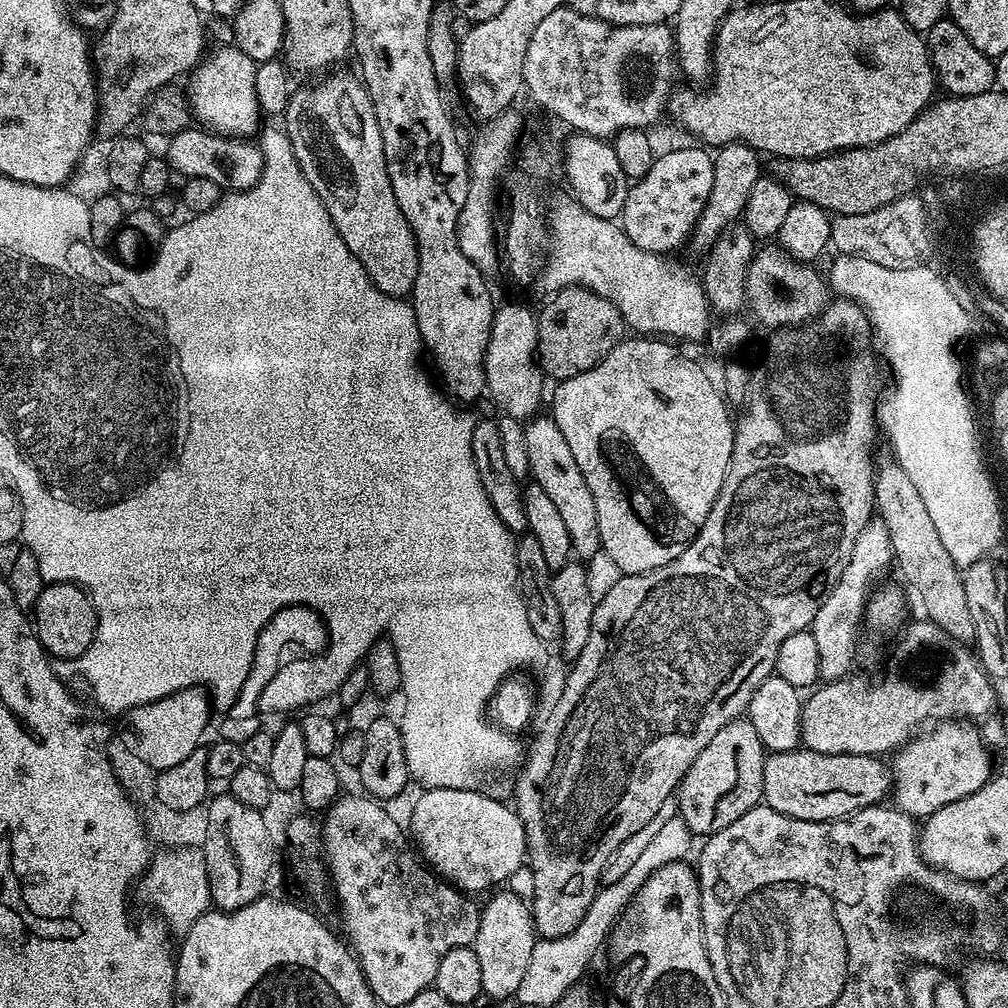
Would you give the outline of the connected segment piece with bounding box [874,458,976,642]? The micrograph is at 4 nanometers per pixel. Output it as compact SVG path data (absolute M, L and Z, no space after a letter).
M894 458L877 459L874 464L876 481L875 515L886 526L895 567L900 567L904 580L916 591L924 603L923 615L938 625L950 638L961 642L975 641L974 618L970 618L970 606L966 606L966 590L961 569L946 554L946 546L938 538L938 530L922 503L922 494L910 482L906 470Z

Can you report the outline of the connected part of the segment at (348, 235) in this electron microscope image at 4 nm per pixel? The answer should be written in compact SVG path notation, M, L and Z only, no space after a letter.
M339 72L325 75L319 81L321 84L317 86L316 92L293 91L290 106L282 117L282 127L294 146L294 158L298 158L302 174L306 174L306 182L310 182L310 186L314 186L314 194L322 198L338 234L342 234L342 242L350 246L350 254L362 262L366 274L374 286L378 286L378 290L404 298L411 293L414 278L418 278L420 250L416 246L416 235L410 230L390 186L382 130L378 126L368 90L355 75L352 77Z

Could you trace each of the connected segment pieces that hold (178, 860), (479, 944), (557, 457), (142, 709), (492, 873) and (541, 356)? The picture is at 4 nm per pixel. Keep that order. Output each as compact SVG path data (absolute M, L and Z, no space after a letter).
M171 848L160 850L148 861L148 869L138 880L138 892L148 904L157 908L159 919L168 926L169 933L182 938L213 907L210 879L206 872L206 858L200 848Z
M509 890L500 891L492 894L497 896L489 895L488 905L481 907L478 934L472 945L481 967L483 993L497 1001L515 997L538 939L529 901Z
M537 414L531 417L524 424L524 430L531 479L538 486L542 486L542 490L546 490L546 494L554 502L554 507L560 511L564 525L566 525L566 531L570 533L573 553L581 561L588 562L588 559L595 552L599 553L601 551L600 535L598 534L598 513L594 510L594 497L590 495L590 486L586 486L586 478L582 478L582 470L578 470L578 462L574 462L574 453L570 451L570 446L566 442L562 430L558 430L558 426L553 422L551 415Z
M200 686L183 688L166 698L131 708L123 715L119 743L154 772L169 769L189 756L199 744L212 715L209 693Z
M430 788L421 793L412 804L410 836L423 863L441 880L465 894L487 893L503 885L510 871L508 856L528 851L515 807L507 808L502 801L487 796L487 791L475 788Z
M579 286L562 288L559 292L551 293L547 299L544 309L539 309L536 317L536 325L538 326L536 358L540 365L540 371L544 373L545 377L552 379L553 376L553 381L569 380L594 366L598 366L598 362L602 362L602 358L606 358L606 354L610 354L610 350L614 350L614 346L618 346L625 335L624 317L620 315L618 309L606 298L602 298L590 290Z

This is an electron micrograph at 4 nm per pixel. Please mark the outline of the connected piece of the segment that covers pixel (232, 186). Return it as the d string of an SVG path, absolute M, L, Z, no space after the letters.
M189 126L174 133L167 144L166 159L173 173L180 175L181 172L184 178L210 178L222 190L241 192L252 188L264 169L264 152L259 143L248 138L221 136L200 126Z

